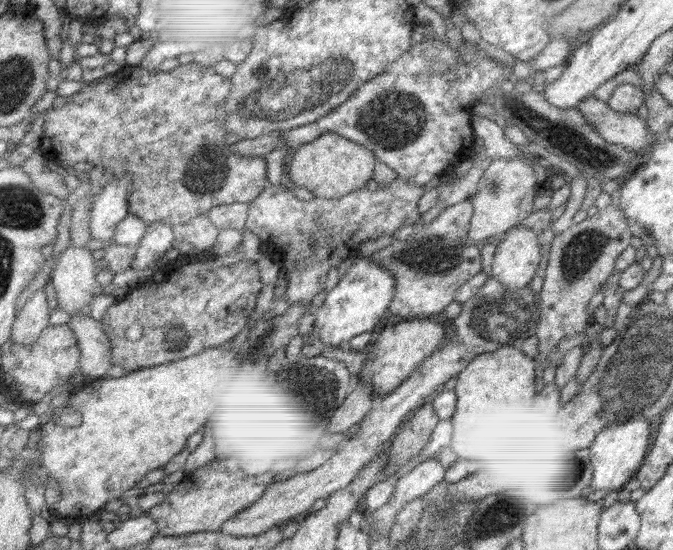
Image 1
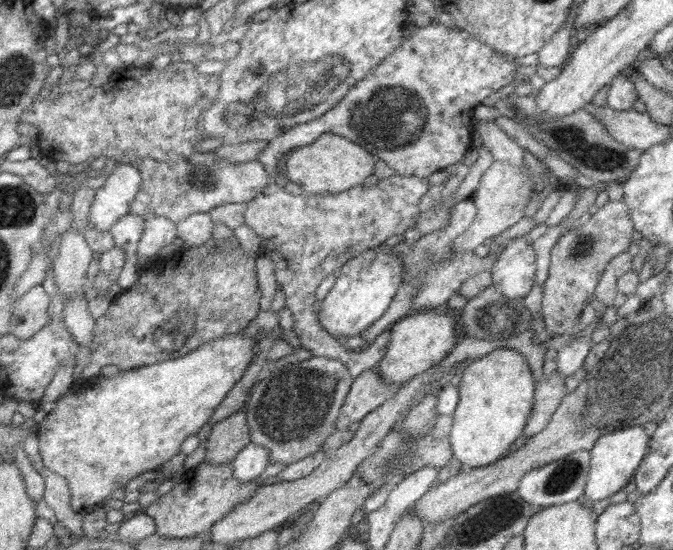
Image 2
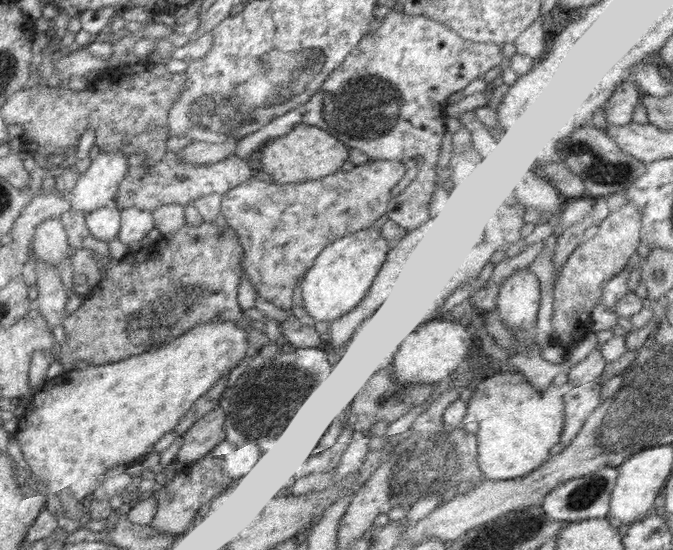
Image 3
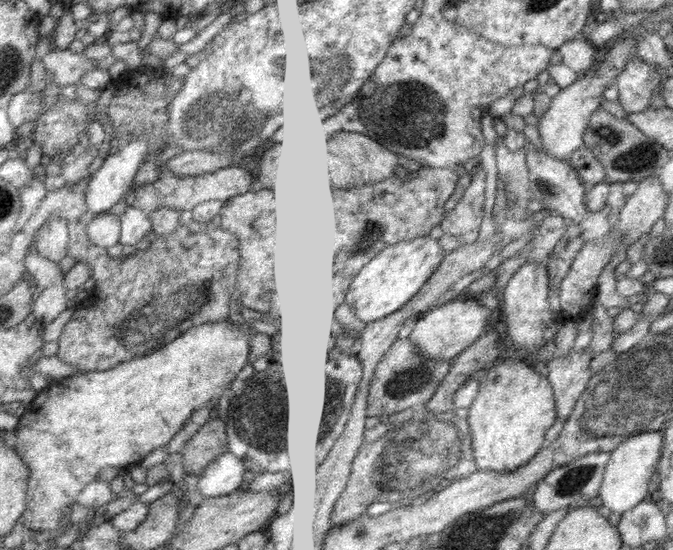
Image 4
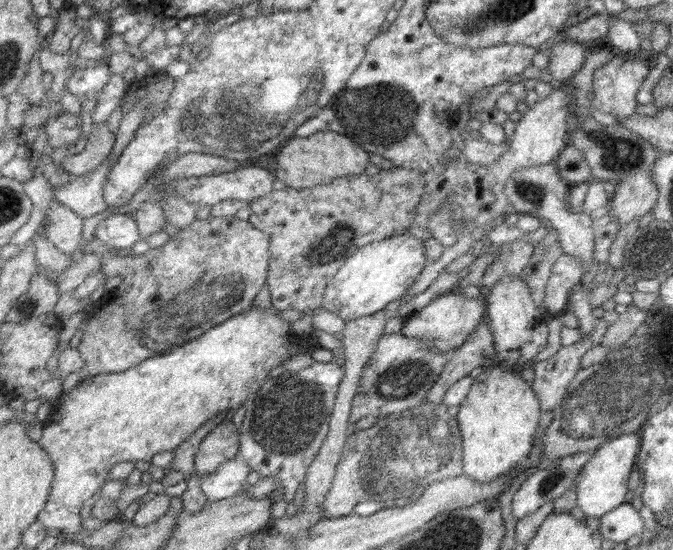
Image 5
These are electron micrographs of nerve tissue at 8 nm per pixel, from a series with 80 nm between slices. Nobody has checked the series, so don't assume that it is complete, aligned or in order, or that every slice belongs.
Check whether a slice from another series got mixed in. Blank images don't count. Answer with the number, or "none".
none

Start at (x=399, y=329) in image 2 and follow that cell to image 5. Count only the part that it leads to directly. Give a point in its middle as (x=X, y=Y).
(x=448, y=321)

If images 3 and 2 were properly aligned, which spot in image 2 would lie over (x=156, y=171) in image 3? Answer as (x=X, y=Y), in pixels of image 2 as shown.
(x=176, y=177)

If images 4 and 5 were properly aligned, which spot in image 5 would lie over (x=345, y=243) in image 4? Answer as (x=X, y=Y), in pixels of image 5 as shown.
(x=317, y=244)

